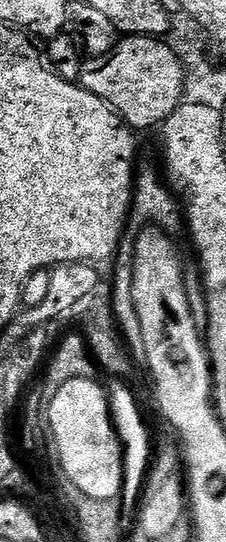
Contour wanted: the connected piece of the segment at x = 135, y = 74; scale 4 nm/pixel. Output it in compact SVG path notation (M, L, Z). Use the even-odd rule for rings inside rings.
M125 35L112 52L85 59L79 83L120 113L133 130L163 125L185 99L186 68L177 49L155 36Z

